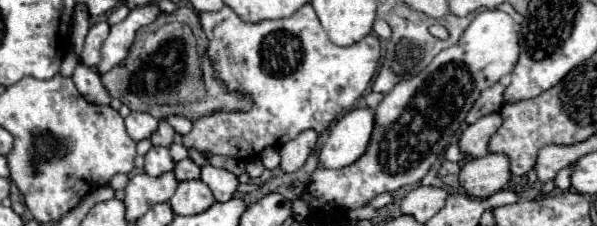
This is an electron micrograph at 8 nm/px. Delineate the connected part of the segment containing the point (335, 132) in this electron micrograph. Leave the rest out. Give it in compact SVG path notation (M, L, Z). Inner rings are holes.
M356 108L344 114L330 130L328 138L318 152L322 168L344 168L368 148L374 118L370 108Z

